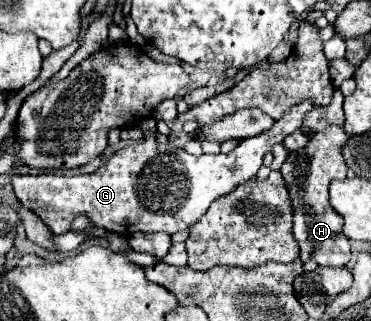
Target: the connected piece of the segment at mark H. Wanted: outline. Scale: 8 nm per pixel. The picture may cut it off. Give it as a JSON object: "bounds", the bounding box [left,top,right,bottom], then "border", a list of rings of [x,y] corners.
{"bounds":[282,126,350,268],"border":[[[330,126],[322,132],[316,132],[310,142],[298,150],[290,152],[286,162],[282,164],[282,176],[286,180],[290,200],[294,206],[294,236],[300,244],[300,260],[314,260],[318,266],[344,268],[350,262],[350,240],[342,234],[344,220],[328,202],[328,186],[332,180],[346,178],[346,162],[342,158],[340,148],[350,136],[342,130],[342,126]]]}

